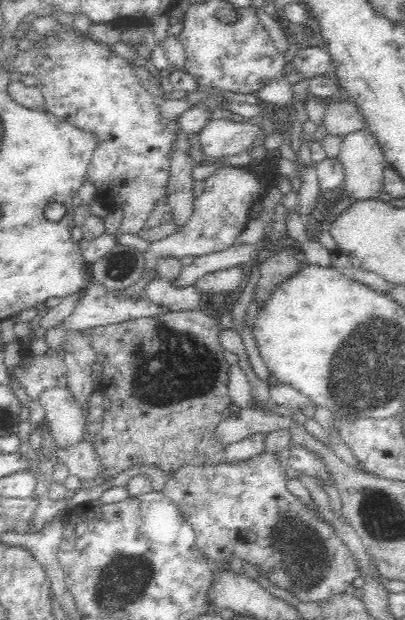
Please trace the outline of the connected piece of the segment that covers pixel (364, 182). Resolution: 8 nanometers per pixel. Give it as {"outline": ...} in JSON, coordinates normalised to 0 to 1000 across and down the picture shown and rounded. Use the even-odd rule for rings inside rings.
{"outline":[[[904,205],[837,221],[837,255],[849,268],[849,316],[877,323],[931,319],[946,310],[946,276],[960,269],[941,237]]]}

